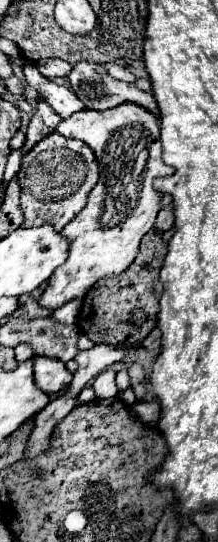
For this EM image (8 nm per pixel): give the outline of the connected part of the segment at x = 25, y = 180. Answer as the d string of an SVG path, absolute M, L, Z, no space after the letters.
M53 132L53 134L45 136L43 140L39 140L25 154L17 178L19 178L19 186L21 186L21 210L25 214L23 226L53 224L57 230L61 230L85 206L87 194L93 190L93 186L99 180L99 166L97 166L93 150L85 142L81 142L81 140L69 140L69 138L63 138L59 132Z

